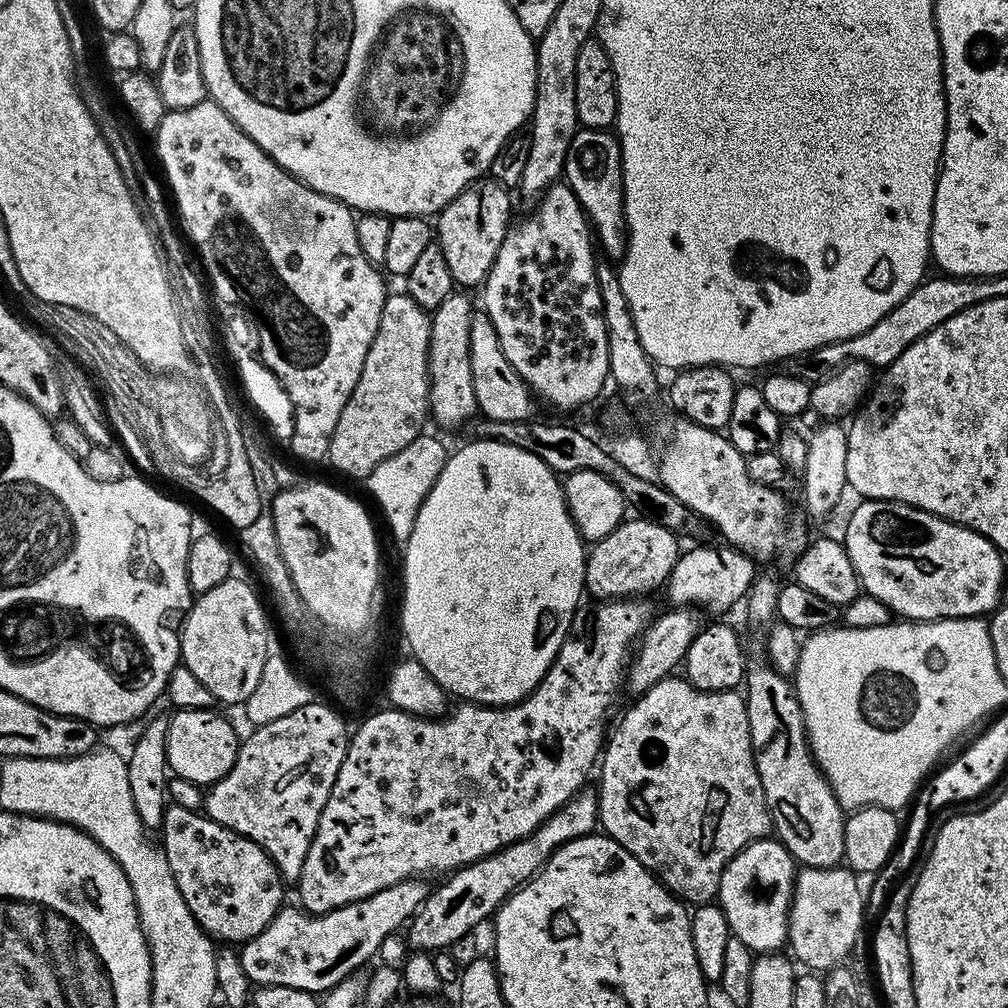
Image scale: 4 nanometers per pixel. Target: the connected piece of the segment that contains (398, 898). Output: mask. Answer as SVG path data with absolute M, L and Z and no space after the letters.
M420 878L404 880L323 914L309 914L299 907L285 906L262 934L247 940L239 949L242 970L246 970L253 985L261 988L290 986L294 990L326 994L338 982L357 975L363 969L360 967L377 955L386 936L399 933L420 911L430 891L424 883Z

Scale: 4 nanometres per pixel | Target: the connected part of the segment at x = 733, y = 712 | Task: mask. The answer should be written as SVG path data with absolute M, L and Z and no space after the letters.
M673 674L666 680L660 680L650 690L639 693L635 697L636 700L628 708L628 713L620 720L620 725L616 729L611 729L610 735L606 740L606 747L602 752L602 759L598 764L598 776L600 772L600 788L598 787L598 824L601 829L612 839L614 842L618 842L624 849L630 854L634 854L634 858L638 858L638 862L642 862L642 866L648 869L673 896L679 898L685 905L695 906L697 904L707 904L715 901L720 895L720 879L722 874L726 870L726 866L737 856L742 849L748 844L753 844L755 840L765 839L773 831L772 827L772 815L768 813L768 807L764 801L764 791L762 790L762 782L758 778L758 770L756 769L756 763L754 762L754 754L752 753L752 739L750 738L750 722L748 721L748 706L745 697L741 695L739 691L733 690L730 692L703 692L694 687L687 678L681 678L679 675Z

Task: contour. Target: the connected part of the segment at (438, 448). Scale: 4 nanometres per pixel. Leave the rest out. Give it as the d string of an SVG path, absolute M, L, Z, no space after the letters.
M421 434L414 438L410 446L405 446L403 450L398 450L398 454L386 458L386 462L380 463L366 477L366 485L372 491L377 506L384 511L384 520L388 523L393 538L400 540L399 542L406 542L410 538L414 522L418 518L418 510L426 494L430 494L434 482L438 482L438 474L442 474L450 455L450 448L438 437L428 435Z

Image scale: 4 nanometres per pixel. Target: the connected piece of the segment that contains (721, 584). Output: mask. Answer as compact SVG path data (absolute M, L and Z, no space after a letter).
M723 547L681 551L666 585L666 593L673 600L673 605L695 606L697 609L705 608L708 612L728 612L739 600L741 603L747 597L758 576L757 561L737 548Z

